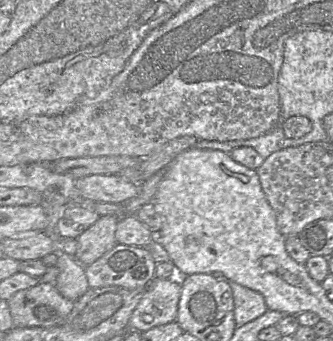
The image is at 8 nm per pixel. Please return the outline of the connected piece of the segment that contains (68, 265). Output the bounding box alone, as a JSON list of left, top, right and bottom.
[52,249,89,301]

